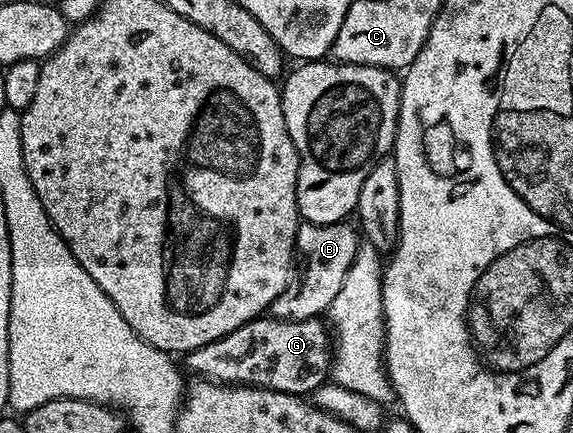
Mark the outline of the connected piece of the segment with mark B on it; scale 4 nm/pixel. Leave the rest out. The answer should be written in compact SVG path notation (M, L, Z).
M299 223L294 243L297 260L292 283L270 303L269 315L280 320L312 320L329 313L336 294L340 294L340 286L344 286L344 278L348 278L359 243L360 232L353 223Z

